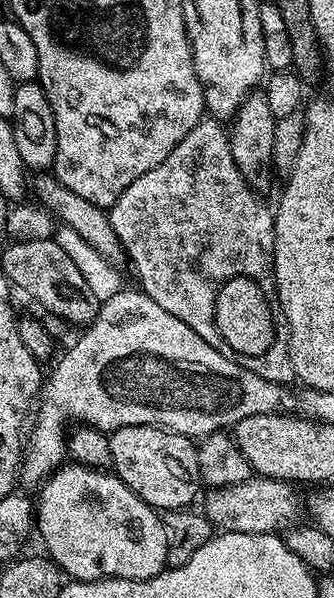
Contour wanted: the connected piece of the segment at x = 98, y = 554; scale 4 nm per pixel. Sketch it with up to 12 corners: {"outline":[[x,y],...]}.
{"outline":[[63,464],[36,533],[75,581],[167,568],[159,510],[112,471]]}

